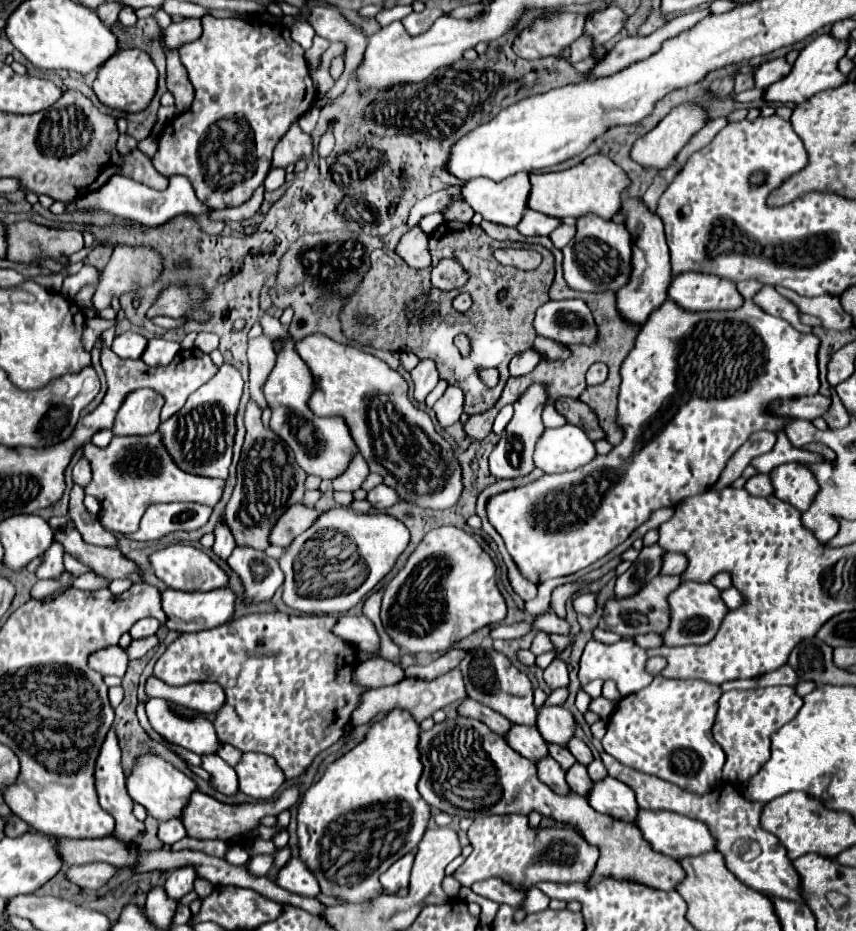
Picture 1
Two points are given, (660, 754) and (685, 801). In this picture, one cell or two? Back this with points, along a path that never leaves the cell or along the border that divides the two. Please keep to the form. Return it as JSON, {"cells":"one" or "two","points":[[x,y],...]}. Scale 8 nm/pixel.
{"cells":"two","points":[[639,772],[673,782],[680,786],[680,788],[694,794],[704,795],[711,793],[711,791]]}

